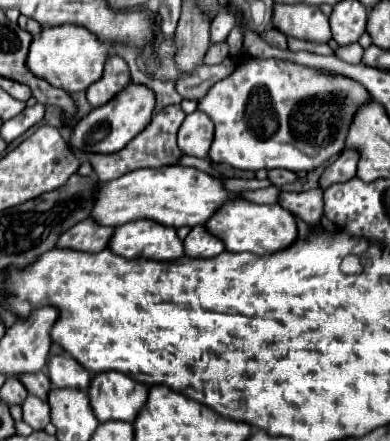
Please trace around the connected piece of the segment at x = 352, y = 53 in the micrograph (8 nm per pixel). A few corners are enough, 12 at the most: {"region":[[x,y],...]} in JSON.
{"region":[[359,44],[335,48],[335,56],[359,64],[363,48]]}

